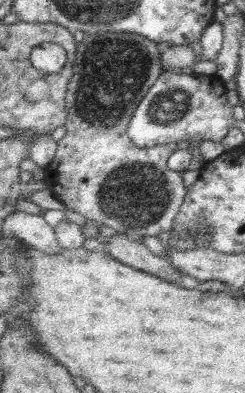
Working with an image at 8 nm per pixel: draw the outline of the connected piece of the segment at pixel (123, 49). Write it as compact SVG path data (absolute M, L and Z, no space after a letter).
M122 31L86 35L74 61L75 75L67 92L70 122L67 135L59 142L58 156L46 168L48 187L72 210L90 221L114 228L122 235L138 240L143 236L171 232L189 194L189 188L184 184L184 171L176 172L168 166L170 156L179 150L178 144L141 148L132 141L129 133L142 101L166 70L161 44L147 36Z

